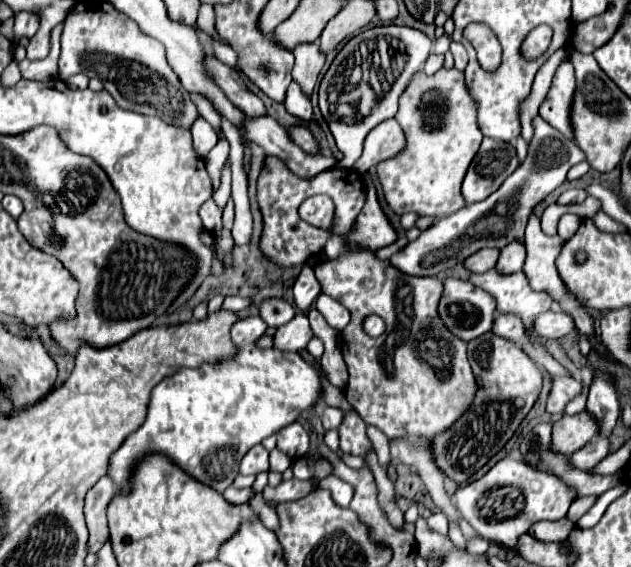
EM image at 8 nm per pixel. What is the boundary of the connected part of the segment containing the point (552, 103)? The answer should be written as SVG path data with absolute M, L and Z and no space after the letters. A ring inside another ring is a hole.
M563 61L553 77L553 85L539 107L539 115L571 139L571 95L575 95L575 77L571 61Z

